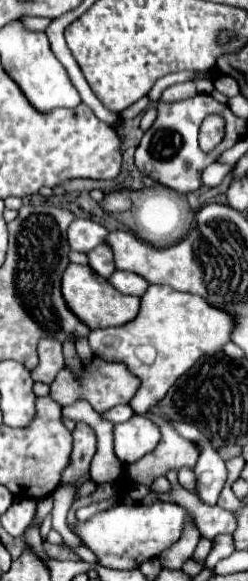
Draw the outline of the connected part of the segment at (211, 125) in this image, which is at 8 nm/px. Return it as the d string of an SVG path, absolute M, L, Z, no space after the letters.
M211 116L201 124L201 134L199 134L199 146L201 150L211 150L215 148L223 138L223 118L221 116Z

